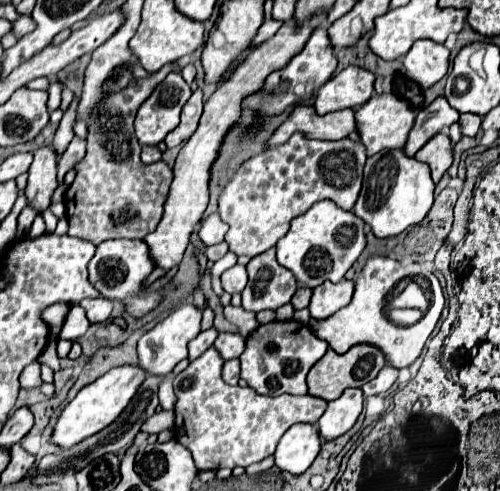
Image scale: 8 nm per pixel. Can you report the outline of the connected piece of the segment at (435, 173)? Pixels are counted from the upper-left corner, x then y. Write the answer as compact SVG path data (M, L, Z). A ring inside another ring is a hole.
M438 133L414 157L430 167L432 181L438 183L442 175L448 171L448 167L452 165L452 143L448 135Z

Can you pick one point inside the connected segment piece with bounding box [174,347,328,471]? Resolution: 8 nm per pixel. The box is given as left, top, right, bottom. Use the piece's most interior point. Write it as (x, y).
(222, 426)

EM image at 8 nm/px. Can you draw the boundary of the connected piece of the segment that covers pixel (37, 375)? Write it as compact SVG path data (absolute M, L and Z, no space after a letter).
M35 361L24 368L19 378L22 389L30 389L42 385L41 365L39 364L38 361Z

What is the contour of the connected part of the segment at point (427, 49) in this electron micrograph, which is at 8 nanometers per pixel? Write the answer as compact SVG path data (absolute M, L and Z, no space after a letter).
M420 39L404 57L404 75L416 81L422 89L432 87L448 71L450 51L430 39Z

